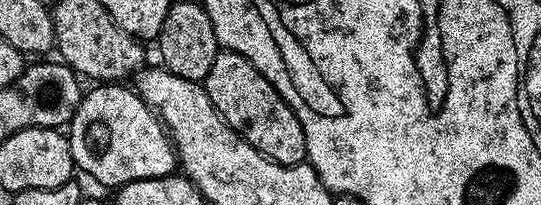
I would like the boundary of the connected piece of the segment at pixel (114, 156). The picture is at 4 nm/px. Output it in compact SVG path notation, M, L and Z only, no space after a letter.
M100 83L89 93L87 90L66 126L66 136L73 166L79 172L81 169L89 173L100 185L119 187L131 181L166 177L178 165L176 148L156 111L140 98L135 88L120 83Z

